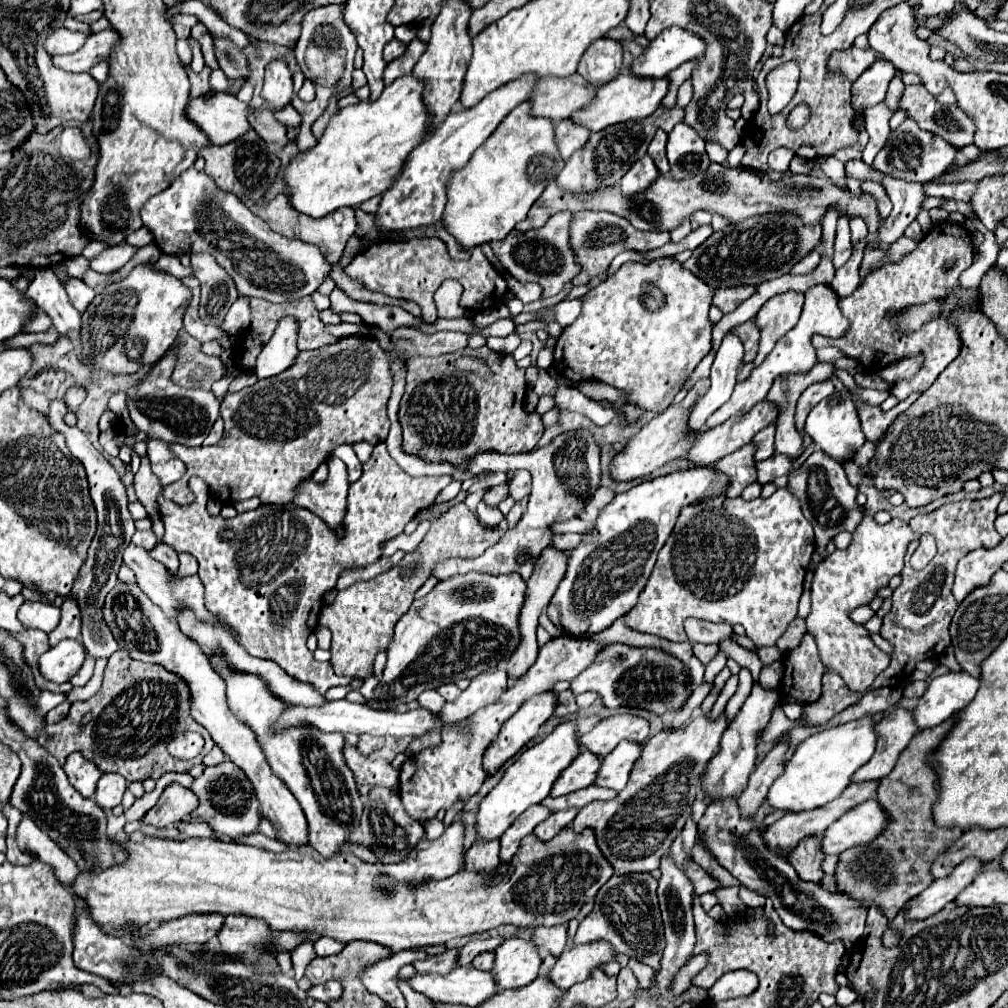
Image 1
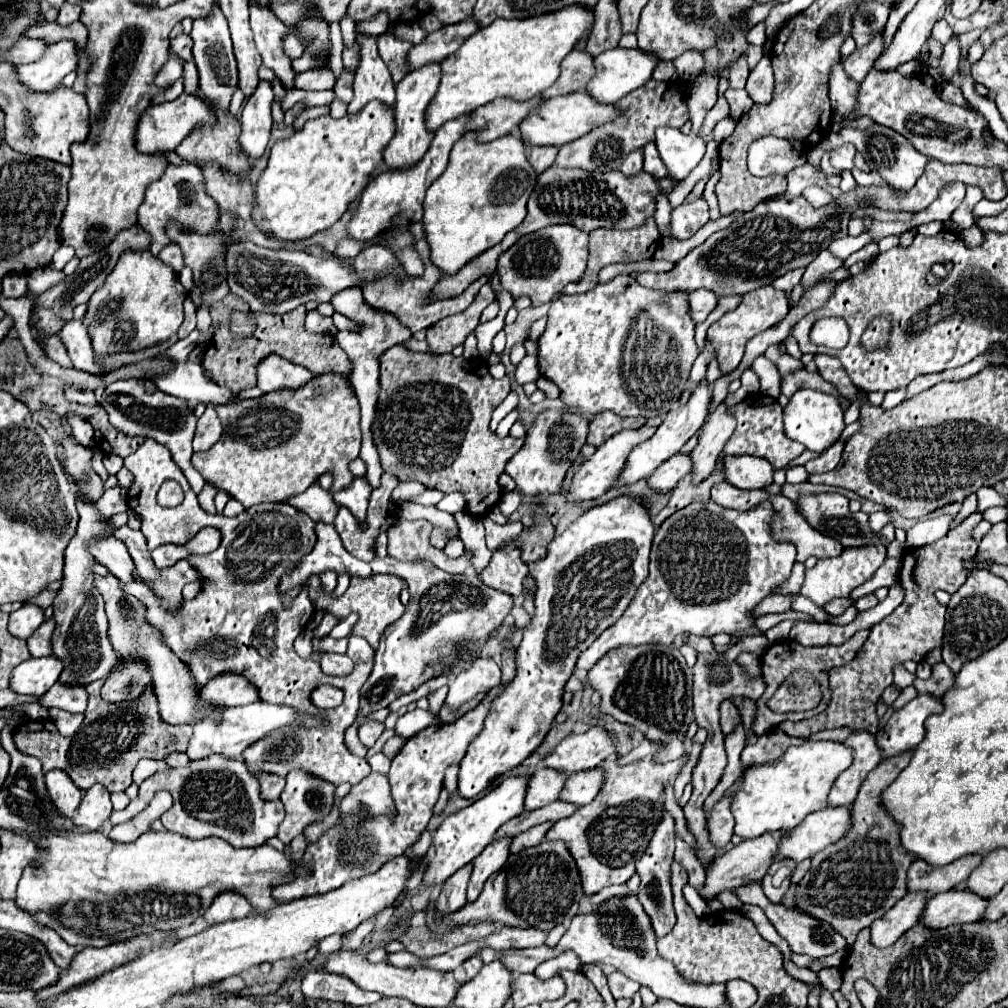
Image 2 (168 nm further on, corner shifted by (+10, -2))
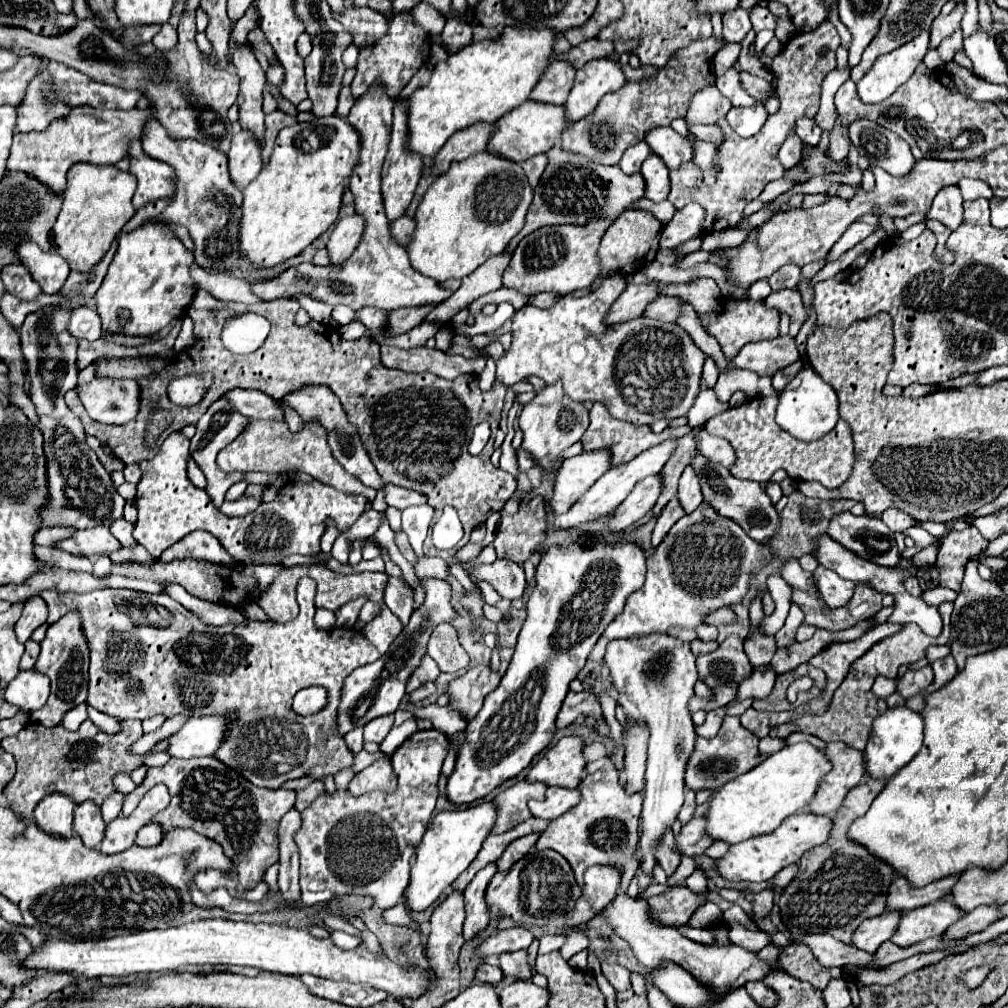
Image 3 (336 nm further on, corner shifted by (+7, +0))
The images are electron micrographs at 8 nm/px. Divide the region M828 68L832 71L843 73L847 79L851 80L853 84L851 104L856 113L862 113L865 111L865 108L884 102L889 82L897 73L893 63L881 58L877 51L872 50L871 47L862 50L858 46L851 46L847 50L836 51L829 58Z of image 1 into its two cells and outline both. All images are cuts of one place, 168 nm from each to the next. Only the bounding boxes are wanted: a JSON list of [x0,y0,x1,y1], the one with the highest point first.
[[828,46,880,82],[851,57,897,113]]

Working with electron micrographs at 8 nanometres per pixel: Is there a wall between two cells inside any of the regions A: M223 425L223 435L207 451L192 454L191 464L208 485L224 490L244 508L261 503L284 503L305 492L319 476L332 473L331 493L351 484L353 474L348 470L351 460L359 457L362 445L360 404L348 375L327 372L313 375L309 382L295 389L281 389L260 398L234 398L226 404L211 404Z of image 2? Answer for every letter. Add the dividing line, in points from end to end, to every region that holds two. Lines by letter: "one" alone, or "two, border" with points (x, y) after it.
A: one

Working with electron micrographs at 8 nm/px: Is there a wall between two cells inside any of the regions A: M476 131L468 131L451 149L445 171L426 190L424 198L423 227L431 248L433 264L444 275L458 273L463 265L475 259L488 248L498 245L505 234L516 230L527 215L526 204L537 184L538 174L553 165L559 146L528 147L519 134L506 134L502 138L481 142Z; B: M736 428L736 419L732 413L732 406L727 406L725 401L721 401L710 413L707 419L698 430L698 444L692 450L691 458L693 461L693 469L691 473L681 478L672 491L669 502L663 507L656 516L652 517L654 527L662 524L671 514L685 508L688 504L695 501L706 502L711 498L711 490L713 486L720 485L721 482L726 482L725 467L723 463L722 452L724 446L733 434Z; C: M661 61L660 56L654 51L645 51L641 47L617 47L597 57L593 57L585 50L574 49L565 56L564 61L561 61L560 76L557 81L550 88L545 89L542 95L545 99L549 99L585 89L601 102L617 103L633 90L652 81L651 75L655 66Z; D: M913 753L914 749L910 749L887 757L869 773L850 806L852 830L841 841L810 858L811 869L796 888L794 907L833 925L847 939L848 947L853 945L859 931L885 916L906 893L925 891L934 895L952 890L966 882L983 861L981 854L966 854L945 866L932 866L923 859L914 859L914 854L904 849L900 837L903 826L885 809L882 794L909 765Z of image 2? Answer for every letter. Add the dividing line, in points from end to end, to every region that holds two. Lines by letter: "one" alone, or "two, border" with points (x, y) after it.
A: two, border (529, 148), (527, 150), (527, 159), (538, 173)
B: two, border (721, 457), (713, 464), (713, 469), (700, 481), (696, 482), (691, 477), (691, 473)
C: two, border (594, 57), (593, 63), (596, 71), (585, 88)
D: two, border (913, 858), (905, 874), (905, 885), (908, 891)

